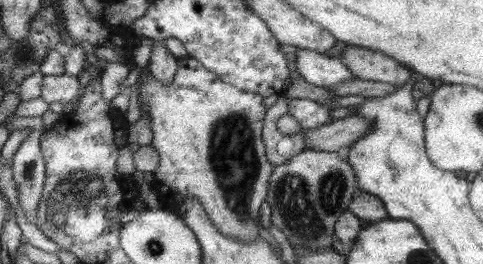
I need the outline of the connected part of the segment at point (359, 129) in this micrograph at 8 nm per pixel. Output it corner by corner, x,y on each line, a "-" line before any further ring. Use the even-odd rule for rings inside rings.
354,114
333,119
322,127
302,131
304,149
337,152
341,146
349,146
362,137
370,124

